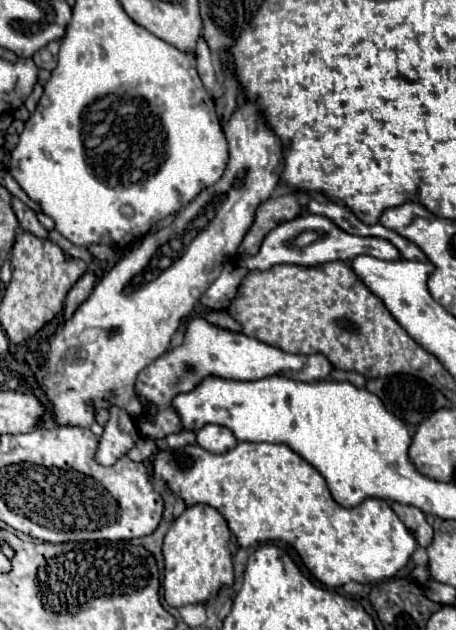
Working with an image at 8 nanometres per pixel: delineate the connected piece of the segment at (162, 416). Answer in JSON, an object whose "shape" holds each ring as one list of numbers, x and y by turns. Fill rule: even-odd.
{"shape":[[197,317,189,323,185,341,181,347,175,347,171,353,161,355,157,361,147,365,135,383,135,393,143,405,155,405,155,407,165,407,157,409,155,417,143,417,137,425,143,437,165,437,169,433,177,433,183,429,181,419,177,413,171,409,171,399,177,393,187,393,191,391,203,377,207,375,217,375,223,379,241,379,241,381,253,381,253,379,263,379,269,375,285,375,289,379,297,381,325,381,329,379,329,373,333,371,333,365,329,359,321,353,315,355,291,355,285,353,277,347,265,345,253,337,247,337,243,333,231,333,225,329,219,329,215,325,209,325,205,319]]}

